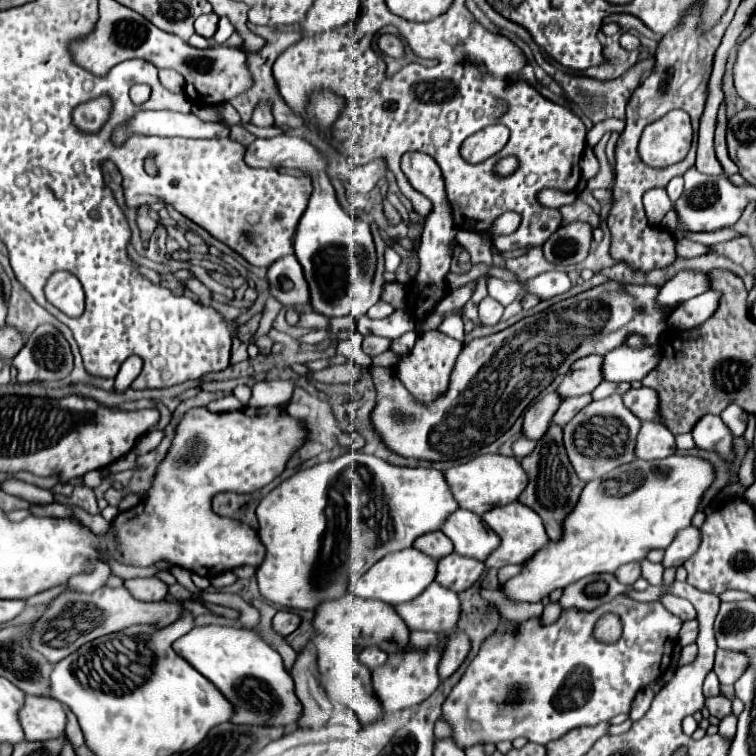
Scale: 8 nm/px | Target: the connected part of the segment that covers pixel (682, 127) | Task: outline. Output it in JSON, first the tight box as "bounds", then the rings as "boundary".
{"bounds":[640,111,692,167],"boundary":[[[670,111],[666,117],[656,119],[644,127],[640,139],[642,161],[652,167],[666,167],[686,157],[692,143],[690,115],[684,111]]]}

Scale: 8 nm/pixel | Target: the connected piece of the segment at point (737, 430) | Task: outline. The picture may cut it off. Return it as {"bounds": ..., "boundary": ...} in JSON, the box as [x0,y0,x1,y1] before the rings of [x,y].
{"bounds":[720,403,748,435],"boundary":[[[734,403],[728,405],[728,407],[720,413],[720,417],[722,417],[722,421],[726,423],[726,427],[728,427],[734,435],[742,435],[742,433],[744,433],[748,413],[742,411],[738,405],[734,405]]]}

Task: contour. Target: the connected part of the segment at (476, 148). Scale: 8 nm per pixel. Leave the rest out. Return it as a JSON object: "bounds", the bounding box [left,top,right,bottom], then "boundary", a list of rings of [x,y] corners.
{"bounds":[462,125,508,163],"boundary":[[[488,125],[486,129],[470,135],[462,143],[462,157],[467,162],[480,163],[496,155],[508,143],[508,129],[504,125]]]}

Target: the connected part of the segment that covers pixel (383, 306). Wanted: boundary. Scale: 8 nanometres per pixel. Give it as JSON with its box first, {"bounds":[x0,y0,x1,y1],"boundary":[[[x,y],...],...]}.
{"bounds":[368,301,394,319],"boundary":[[[380,301],[380,303],[376,303],[374,307],[370,307],[370,311],[368,311],[368,317],[370,319],[374,319],[374,317],[390,317],[394,313],[394,309],[392,309],[392,305],[390,303],[384,303],[384,301]]]}

